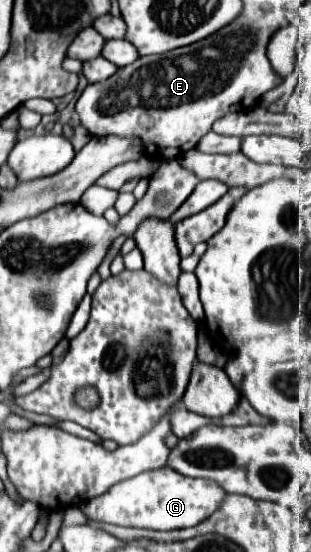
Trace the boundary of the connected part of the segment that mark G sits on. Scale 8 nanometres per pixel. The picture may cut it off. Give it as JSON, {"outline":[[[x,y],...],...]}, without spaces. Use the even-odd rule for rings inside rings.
{"outline":[[[165,466],[161,470],[149,470],[125,482],[119,482],[105,494],[79,504],[79,508],[85,512],[89,520],[103,524],[151,528],[151,530],[175,530],[197,526],[199,522],[207,520],[223,504],[225,494],[227,492],[213,480],[189,478]]]}

